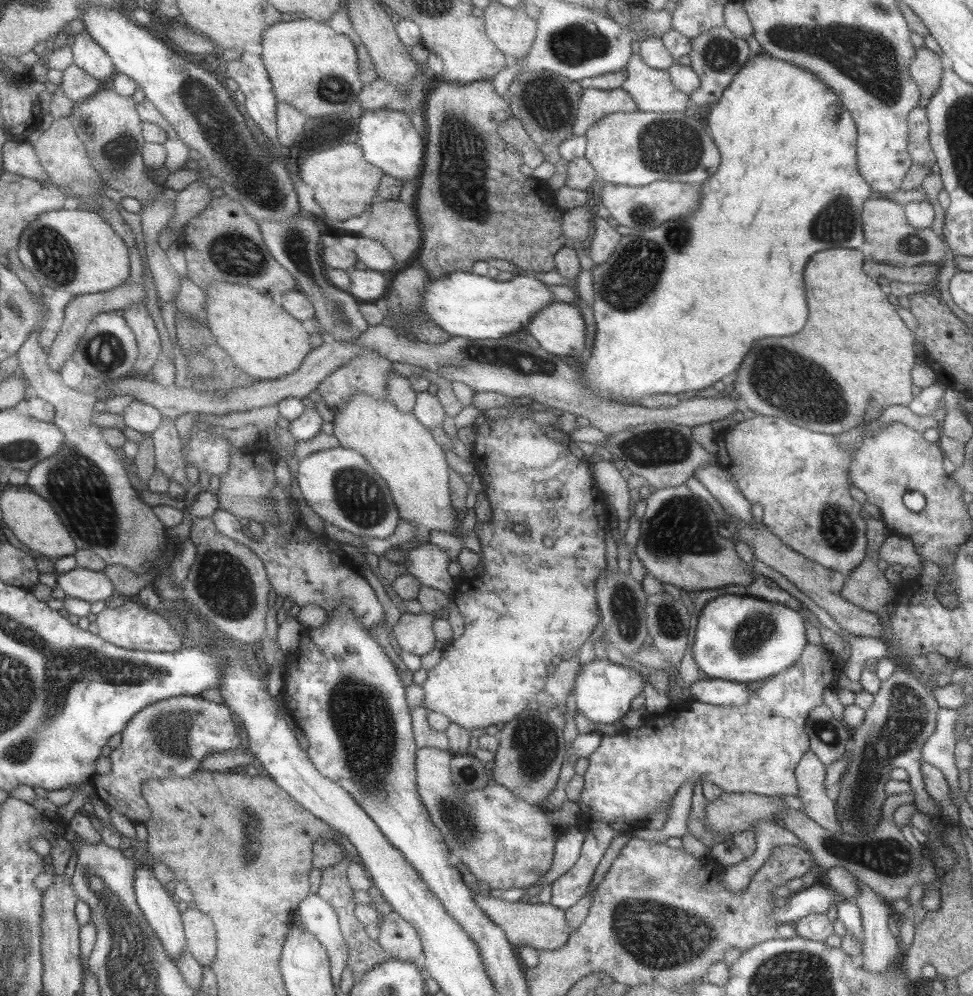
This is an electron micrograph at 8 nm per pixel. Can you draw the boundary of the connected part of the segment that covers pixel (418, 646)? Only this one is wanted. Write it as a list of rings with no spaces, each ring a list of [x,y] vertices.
[[[400,613],[397,622],[392,627],[393,636],[400,650],[416,654],[426,655],[433,648],[436,641],[431,629],[431,620],[435,614]]]

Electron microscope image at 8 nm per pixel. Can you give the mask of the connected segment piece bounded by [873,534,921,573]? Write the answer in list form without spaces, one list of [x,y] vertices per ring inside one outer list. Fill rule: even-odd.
[[[889,534],[885,537],[883,544],[879,547],[873,558],[882,558],[888,565],[900,564],[903,566],[912,566],[920,572],[920,556],[915,552],[912,542],[908,538],[903,538],[897,534]]]

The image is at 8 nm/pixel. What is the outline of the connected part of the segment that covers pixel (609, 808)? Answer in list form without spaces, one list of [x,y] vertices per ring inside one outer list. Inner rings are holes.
[[[806,643],[795,665],[783,673],[759,680],[761,687],[750,694],[743,706],[722,708],[701,701],[689,702],[673,717],[649,714],[641,726],[629,729],[623,734],[600,735],[597,748],[587,757],[587,768],[582,776],[583,790],[577,798],[579,807],[579,829],[587,836],[583,838],[579,858],[571,869],[556,878],[552,884],[550,902],[565,910],[573,906],[585,894],[587,884],[599,864],[599,860],[609,848],[613,838],[627,833],[635,827],[644,826],[651,813],[657,813],[685,783],[693,786],[699,780],[711,782],[721,788],[722,793],[752,793],[764,796],[797,797],[797,784],[794,775],[801,755],[810,750],[804,722],[811,707],[822,703],[821,694],[825,688],[833,689],[832,676],[843,670],[834,663],[833,655],[824,648]]]

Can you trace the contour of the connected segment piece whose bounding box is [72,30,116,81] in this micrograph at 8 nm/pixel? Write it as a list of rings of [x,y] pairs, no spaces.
[[[86,30],[75,37],[74,64],[103,81],[116,70],[112,56]]]

